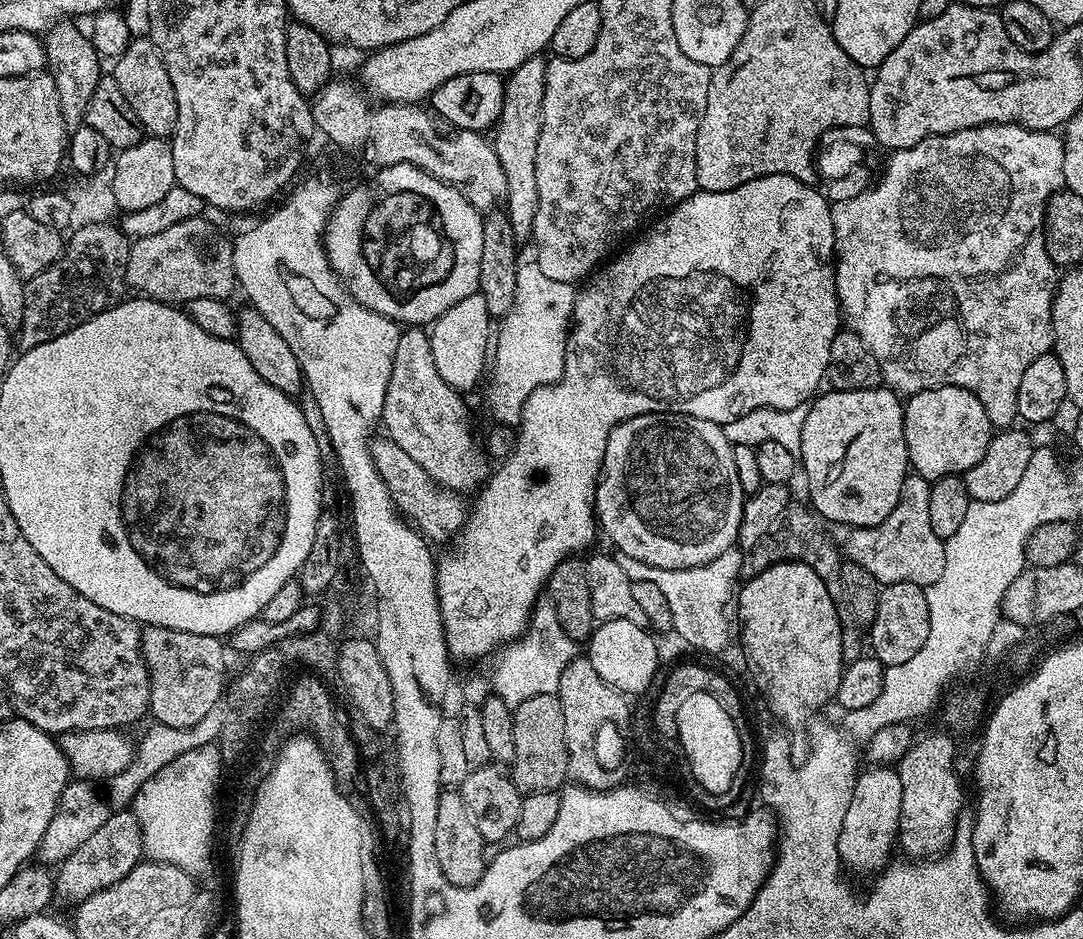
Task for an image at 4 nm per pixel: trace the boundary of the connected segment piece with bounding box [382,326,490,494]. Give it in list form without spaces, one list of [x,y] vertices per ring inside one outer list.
[[[408,326],[403,329],[398,338],[398,350],[394,350],[394,366],[390,374],[390,382],[386,386],[384,399],[384,415],[382,428],[385,428],[387,439],[393,440],[426,474],[440,487],[450,488],[461,494],[475,493],[487,481],[490,475],[490,456],[476,441],[472,433],[472,420],[468,417],[468,408],[464,405],[465,398],[459,391],[447,384],[446,380],[438,374],[438,367],[431,353],[429,333],[420,326]]]

